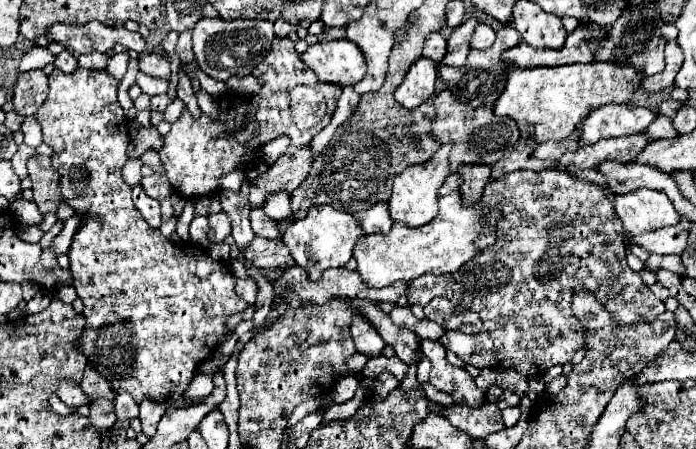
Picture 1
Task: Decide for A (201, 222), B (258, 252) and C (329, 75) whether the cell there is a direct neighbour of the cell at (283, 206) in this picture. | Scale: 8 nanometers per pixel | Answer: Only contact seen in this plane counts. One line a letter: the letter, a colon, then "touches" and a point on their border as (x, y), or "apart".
A: apart
B: apart
C: apart

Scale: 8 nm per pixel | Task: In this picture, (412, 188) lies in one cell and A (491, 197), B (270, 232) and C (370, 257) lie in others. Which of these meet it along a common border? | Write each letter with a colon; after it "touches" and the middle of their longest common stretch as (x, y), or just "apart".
A: apart
B: apart
C: touches (425, 223)

